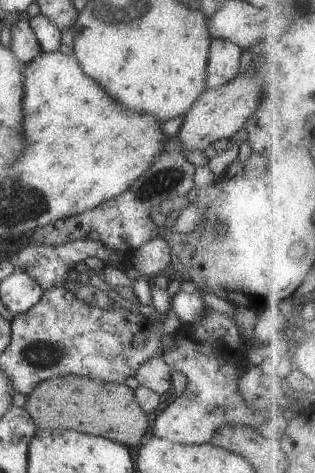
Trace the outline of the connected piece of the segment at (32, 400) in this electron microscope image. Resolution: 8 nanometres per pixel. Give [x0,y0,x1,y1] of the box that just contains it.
[25,375,149,448]

